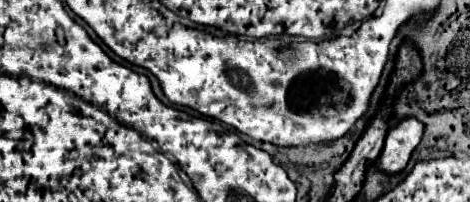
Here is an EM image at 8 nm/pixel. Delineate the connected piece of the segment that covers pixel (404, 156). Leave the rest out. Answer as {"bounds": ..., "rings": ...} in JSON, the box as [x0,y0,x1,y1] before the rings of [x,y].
{"bounds":[377,118,423,176],"rings":[[[407,118],[395,130],[389,130],[381,158],[377,158],[377,168],[389,176],[399,174],[407,166],[411,152],[421,140],[421,134],[423,124],[419,124],[415,118]]]}

